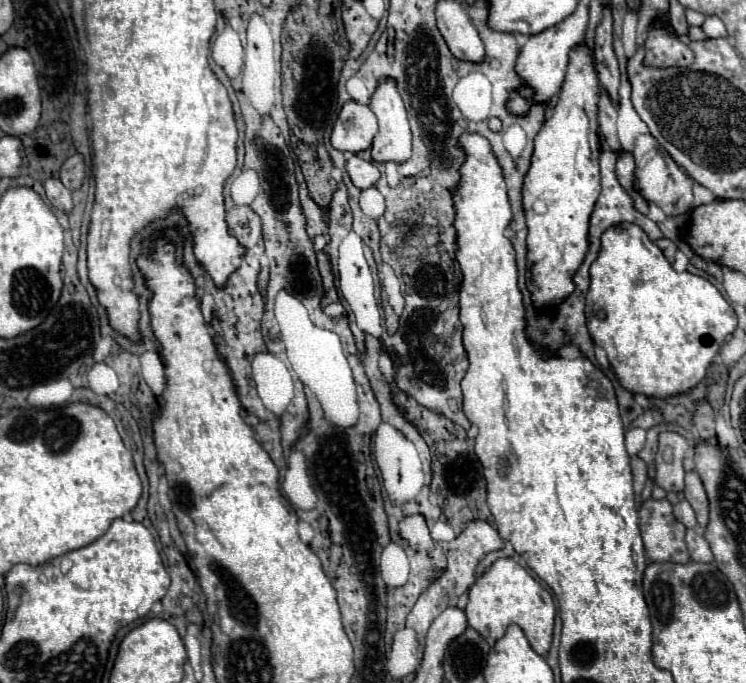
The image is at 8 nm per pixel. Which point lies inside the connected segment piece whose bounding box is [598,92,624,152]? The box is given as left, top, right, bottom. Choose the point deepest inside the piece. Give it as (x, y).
(607, 114)

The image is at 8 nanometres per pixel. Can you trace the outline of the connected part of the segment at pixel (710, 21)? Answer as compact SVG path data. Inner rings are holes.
M708 16L706 22L702 24L702 30L708 38L724 38L726 36L726 28L718 16Z

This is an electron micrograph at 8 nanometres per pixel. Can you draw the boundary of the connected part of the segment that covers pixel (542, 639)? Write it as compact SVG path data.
M498 558L476 582L470 586L470 600L464 608L468 626L472 626L478 634L484 634L484 640L492 646L496 640L504 636L504 630L510 624L516 624L524 630L532 650L536 654L546 656L552 644L552 628L556 608L548 590L536 582L526 568L522 568L512 558Z

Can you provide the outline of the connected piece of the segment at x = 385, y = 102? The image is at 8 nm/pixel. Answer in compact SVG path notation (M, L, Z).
M382 78L370 100L370 110L378 118L378 134L372 142L376 162L404 162L410 158L412 134L408 116L394 78Z

